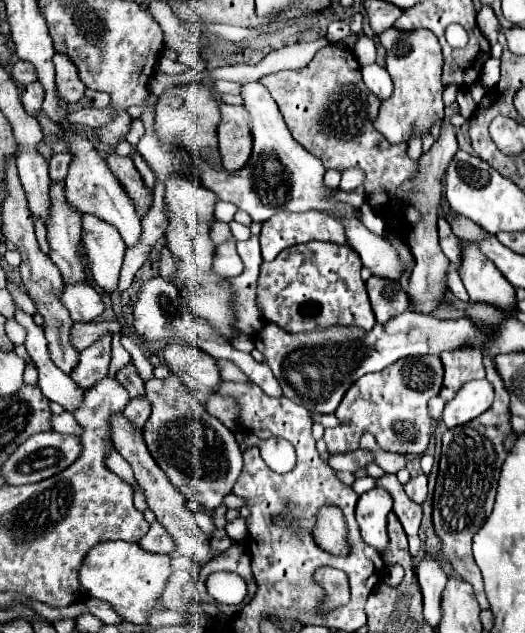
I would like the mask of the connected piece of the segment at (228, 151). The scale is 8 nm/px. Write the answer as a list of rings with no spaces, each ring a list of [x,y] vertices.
[[[220,103],[220,117],[218,147],[222,155],[222,165],[226,171],[238,171],[250,155],[248,111],[242,105]]]

